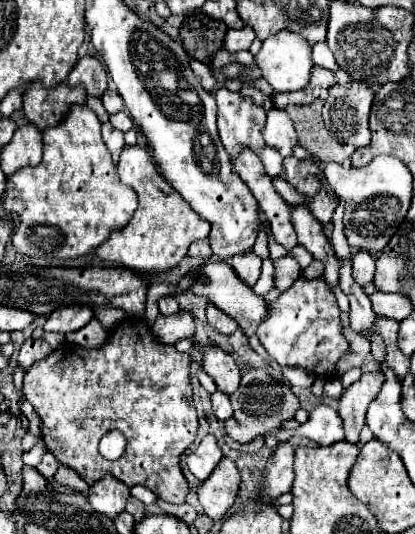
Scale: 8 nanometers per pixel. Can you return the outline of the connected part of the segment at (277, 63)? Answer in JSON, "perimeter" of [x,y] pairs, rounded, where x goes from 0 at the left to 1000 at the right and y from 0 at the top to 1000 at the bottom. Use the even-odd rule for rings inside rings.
{"perimeter":[[[675,56],[660,67],[641,71],[631,82],[631,94],[617,101],[617,120],[631,127],[631,142],[646,150],[646,157],[665,172],[704,172],[728,169],[747,150],[747,131],[757,124],[752,116],[752,90],[737,71],[704,56]]]}

